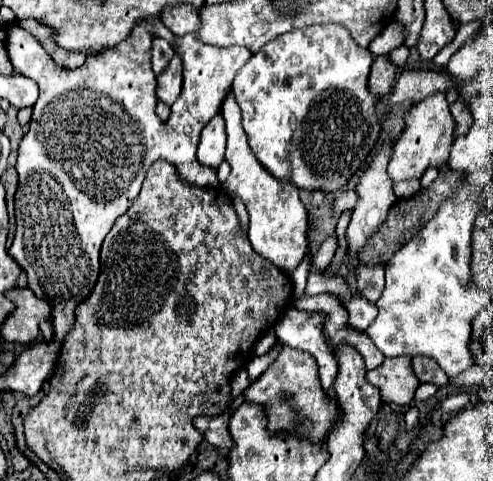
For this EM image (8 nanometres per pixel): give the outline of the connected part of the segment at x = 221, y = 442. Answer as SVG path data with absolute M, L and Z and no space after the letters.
M226 410L220 416L198 416L194 420L194 426L198 432L204 434L204 438L214 446L214 448L232 448L232 436L228 430L228 420L230 420L230 410Z

